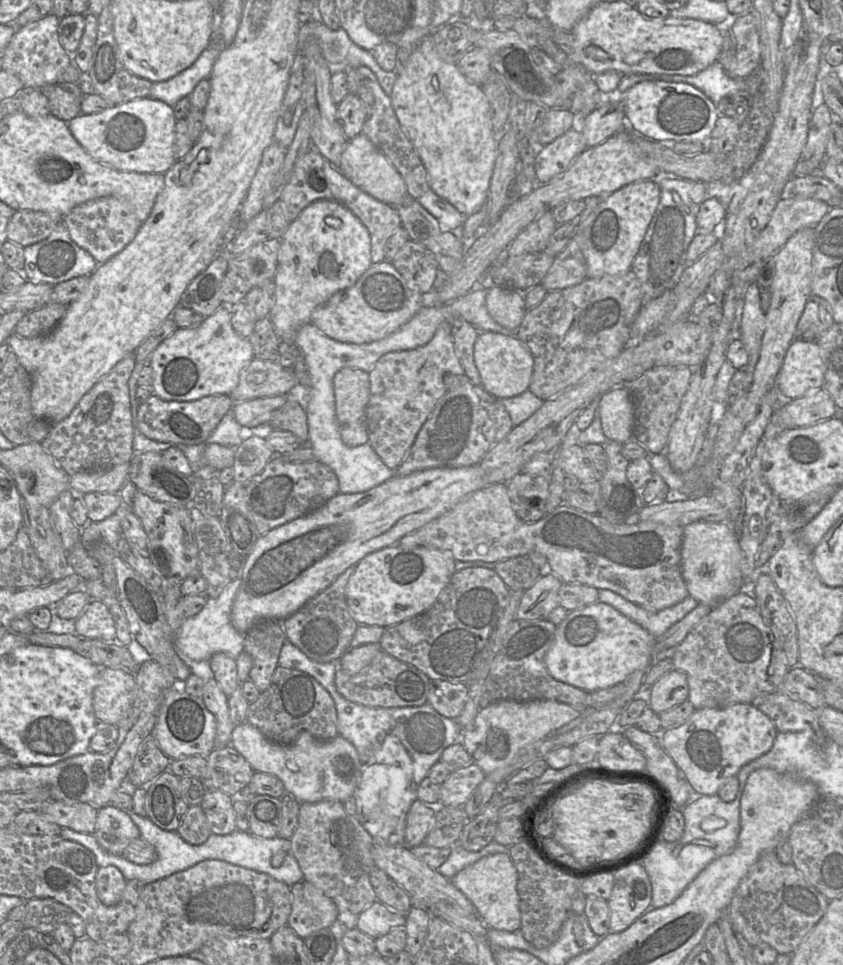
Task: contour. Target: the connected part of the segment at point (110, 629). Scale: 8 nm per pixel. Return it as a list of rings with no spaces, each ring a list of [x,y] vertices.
[[[91,600],[75,619],[75,633],[83,638],[117,642],[114,619],[107,606],[99,600]]]

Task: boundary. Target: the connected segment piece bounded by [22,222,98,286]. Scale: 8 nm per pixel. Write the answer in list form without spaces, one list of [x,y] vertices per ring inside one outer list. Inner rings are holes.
[[[64,222],[58,224],[48,238],[23,247],[23,250],[24,267],[22,273],[26,281],[32,283],[46,283],[55,286],[75,277],[89,276],[98,267],[98,263],[92,255],[71,239]]]

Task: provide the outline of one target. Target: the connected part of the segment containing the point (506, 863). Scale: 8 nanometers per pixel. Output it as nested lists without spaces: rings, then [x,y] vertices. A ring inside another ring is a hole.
[[[496,853],[484,856],[459,871],[450,881],[473,904],[487,927],[510,932],[520,929],[518,873],[509,854]]]

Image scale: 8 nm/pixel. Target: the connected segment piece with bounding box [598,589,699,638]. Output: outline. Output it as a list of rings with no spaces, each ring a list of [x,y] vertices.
[[[608,589],[599,590],[598,602],[612,606],[621,614],[642,626],[655,638],[661,636],[672,625],[682,620],[699,605],[699,603],[689,595],[682,602],[674,606],[651,612]]]

